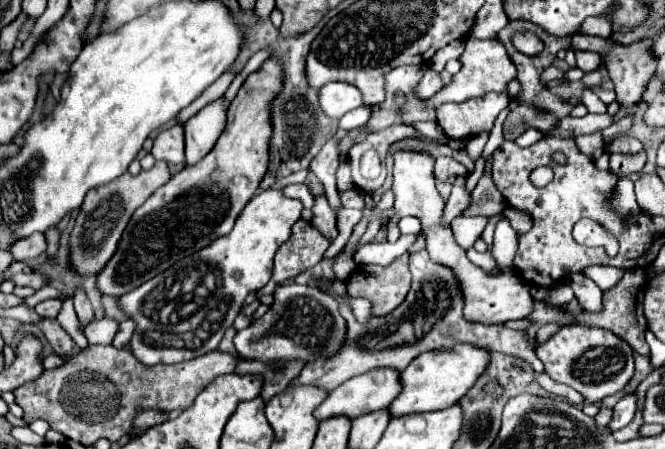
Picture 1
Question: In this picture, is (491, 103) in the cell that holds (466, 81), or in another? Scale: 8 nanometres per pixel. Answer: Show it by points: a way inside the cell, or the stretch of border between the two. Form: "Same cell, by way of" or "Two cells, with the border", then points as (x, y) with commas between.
Two cells, with the border (436, 107), (444, 103), (461, 103), (488, 93), (506, 93)

